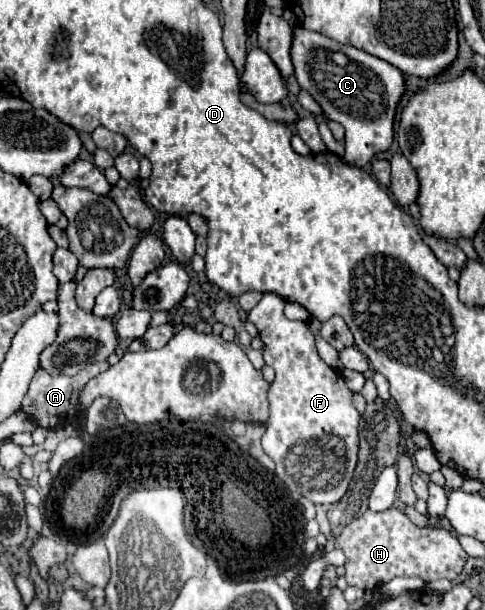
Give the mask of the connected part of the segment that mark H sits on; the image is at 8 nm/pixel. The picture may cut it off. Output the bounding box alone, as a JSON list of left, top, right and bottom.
[338,509,468,591]

